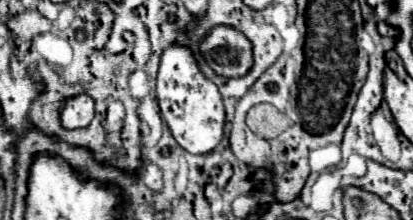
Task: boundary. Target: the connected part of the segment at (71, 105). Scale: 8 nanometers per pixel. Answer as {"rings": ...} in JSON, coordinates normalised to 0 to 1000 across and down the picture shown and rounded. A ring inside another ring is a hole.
{"rings":[[[191,427],[191,436],[162,445],[143,509],[148,573],[162,591],[211,582],[220,564],[225,527],[230,527],[230,464],[215,427]]]}

